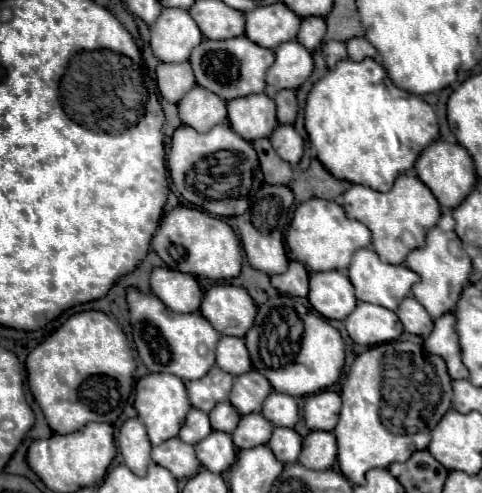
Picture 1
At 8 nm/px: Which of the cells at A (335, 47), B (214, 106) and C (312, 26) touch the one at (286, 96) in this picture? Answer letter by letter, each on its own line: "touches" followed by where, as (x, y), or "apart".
A: apart
B: apart
C: apart

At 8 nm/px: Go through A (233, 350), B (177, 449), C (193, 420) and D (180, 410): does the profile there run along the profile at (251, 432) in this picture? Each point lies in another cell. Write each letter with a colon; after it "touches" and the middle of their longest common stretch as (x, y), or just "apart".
A: apart
B: apart
C: apart
D: apart

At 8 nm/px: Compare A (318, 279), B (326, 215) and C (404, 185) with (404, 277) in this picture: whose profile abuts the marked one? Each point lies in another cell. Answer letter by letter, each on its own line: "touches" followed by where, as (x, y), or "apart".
A: touches (353, 286)
B: touches (353, 254)
C: touches (381, 258)

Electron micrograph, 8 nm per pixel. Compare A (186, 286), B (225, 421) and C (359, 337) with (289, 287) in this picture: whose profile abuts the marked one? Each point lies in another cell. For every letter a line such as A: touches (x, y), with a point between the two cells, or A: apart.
A: apart
B: apart
C: apart

